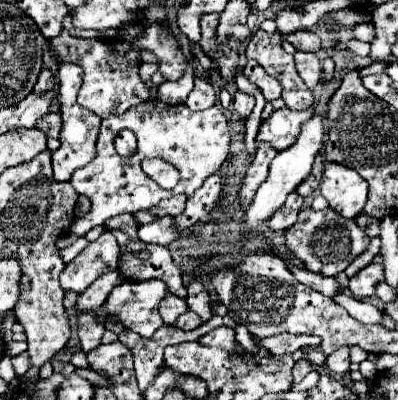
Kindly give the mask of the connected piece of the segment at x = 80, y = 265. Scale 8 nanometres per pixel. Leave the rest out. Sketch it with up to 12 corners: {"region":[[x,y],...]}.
{"region":[[111,232],[89,242],[61,272],[65,290],[83,292],[117,270]]}

